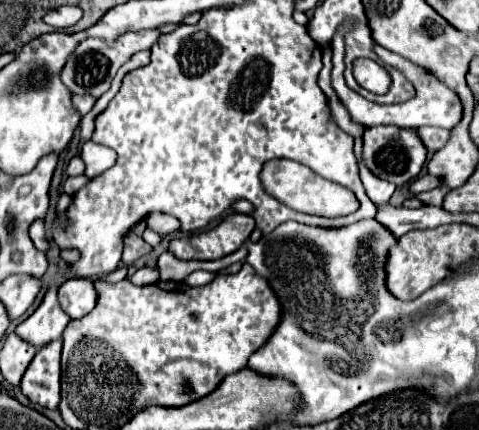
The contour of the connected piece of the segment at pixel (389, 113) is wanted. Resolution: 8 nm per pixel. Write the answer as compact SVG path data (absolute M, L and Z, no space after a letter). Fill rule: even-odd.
M339 35L334 36L334 40L331 44L332 49L332 63L333 71L331 71L331 87L335 89L337 97L341 99L341 103L345 105L345 109L349 111L351 115L351 121L353 123L359 123L361 127L375 127L375 125L399 125L399 127L409 127L409 129L417 129L417 127L423 127L423 125L435 125L435 127L445 127L445 129L453 129L459 121L461 121L461 113L463 113L463 107L461 107L461 101L459 101L459 95L455 95L451 89L447 89L447 85L443 85L441 81L435 81L435 75L433 73L427 73L423 67L407 61L407 59L399 59L397 67L405 73L407 79L411 79L413 87L415 87L415 97L405 101L405 103L397 103L397 105L379 105L379 103L373 103L373 101L367 101L365 97L361 97L359 93L355 93L353 89L347 87L345 83L345 77L343 75L345 70L345 44L343 37Z

